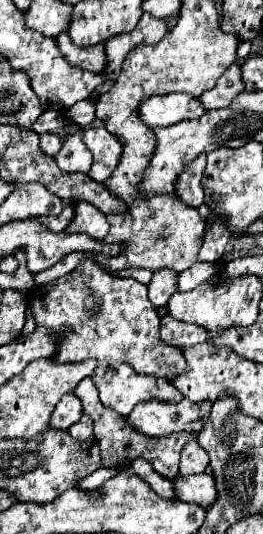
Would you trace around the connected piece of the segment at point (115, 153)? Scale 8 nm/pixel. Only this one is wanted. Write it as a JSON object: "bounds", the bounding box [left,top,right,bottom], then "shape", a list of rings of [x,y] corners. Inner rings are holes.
{"bounds":[83,119,123,183],"shape":[[[95,119],[93,123],[83,127],[83,143],[93,153],[93,159],[95,159],[89,177],[99,183],[105,183],[121,159],[123,145],[119,143],[119,139],[115,135],[111,135],[105,129],[103,121],[99,121],[99,119]]]}

